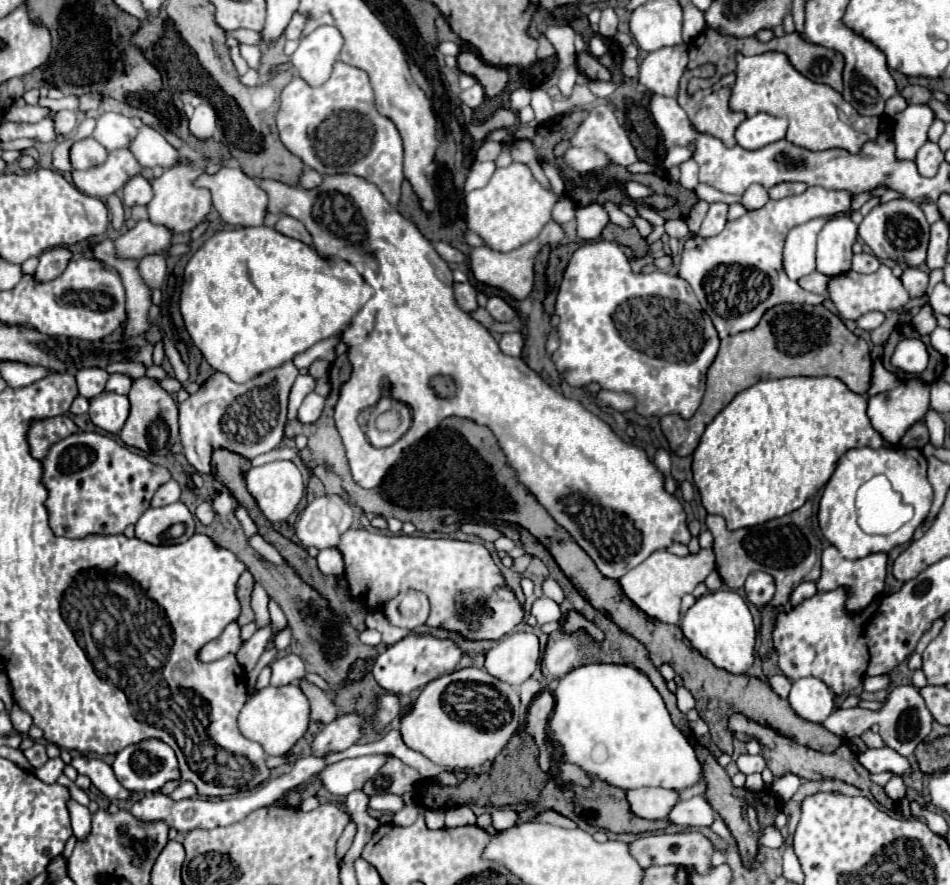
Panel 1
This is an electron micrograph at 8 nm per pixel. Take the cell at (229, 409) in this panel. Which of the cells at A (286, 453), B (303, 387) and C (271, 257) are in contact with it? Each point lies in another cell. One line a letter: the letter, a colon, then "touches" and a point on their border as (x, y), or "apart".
A: touches (266, 452)
B: touches (288, 397)
C: touches (253, 377)

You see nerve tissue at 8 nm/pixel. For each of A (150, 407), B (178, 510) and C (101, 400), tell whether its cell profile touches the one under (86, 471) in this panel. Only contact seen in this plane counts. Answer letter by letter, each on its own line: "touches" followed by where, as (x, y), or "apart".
A: touches (124, 444)
B: touches (142, 514)
C: touches (106, 433)

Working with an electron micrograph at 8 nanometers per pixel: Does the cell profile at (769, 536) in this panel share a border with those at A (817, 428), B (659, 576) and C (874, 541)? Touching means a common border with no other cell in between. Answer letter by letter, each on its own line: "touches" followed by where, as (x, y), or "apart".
A: touches (756, 524)
B: touches (715, 559)
C: touches (819, 534)

